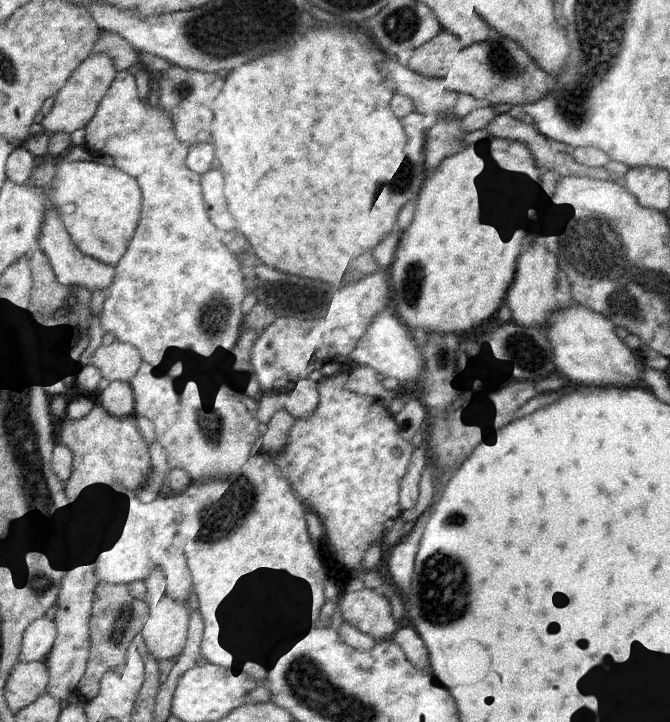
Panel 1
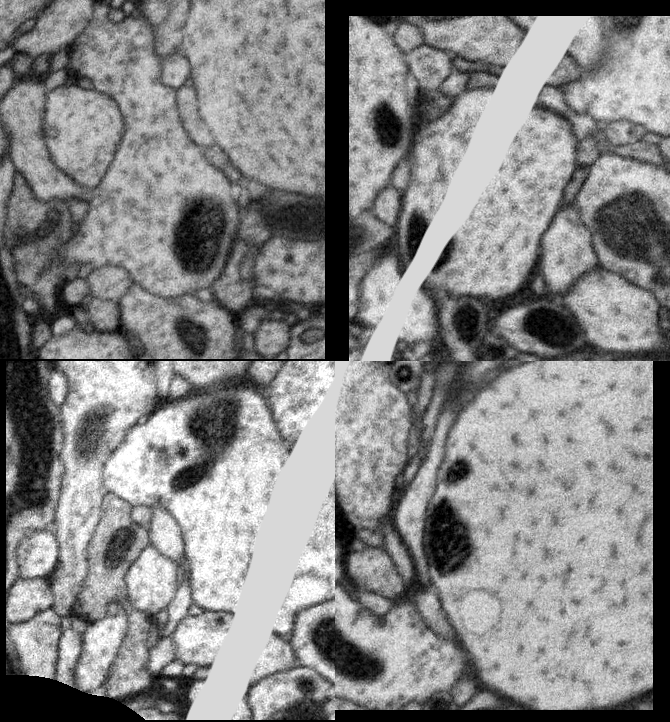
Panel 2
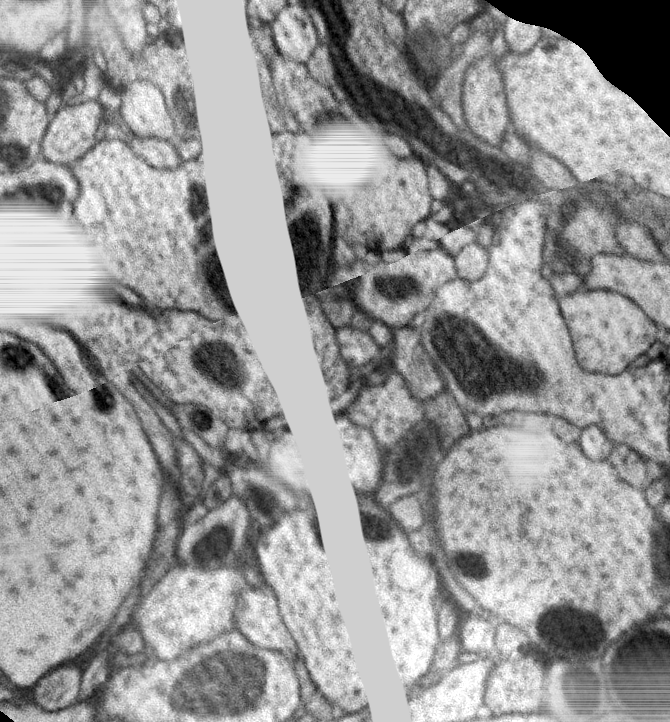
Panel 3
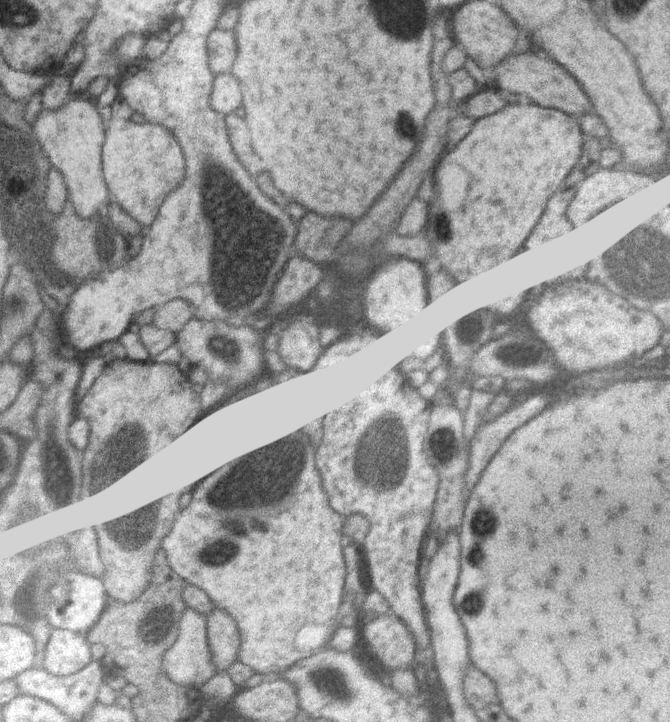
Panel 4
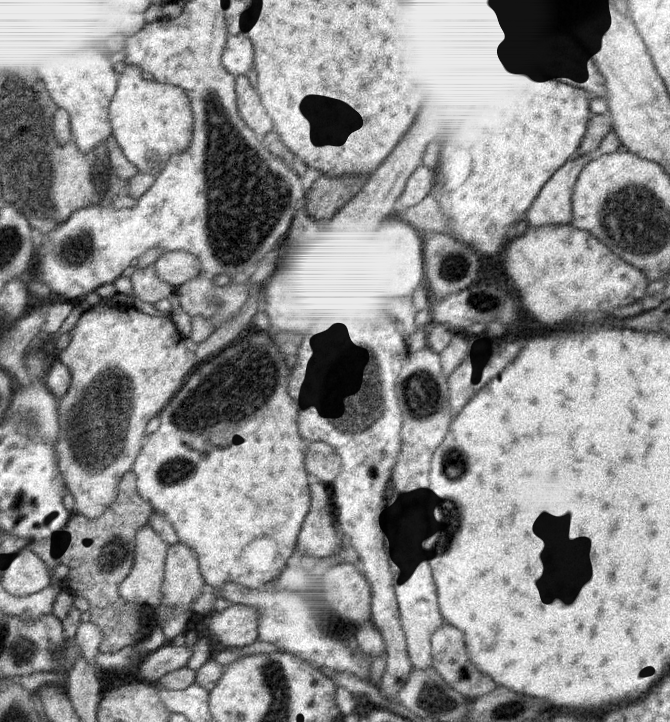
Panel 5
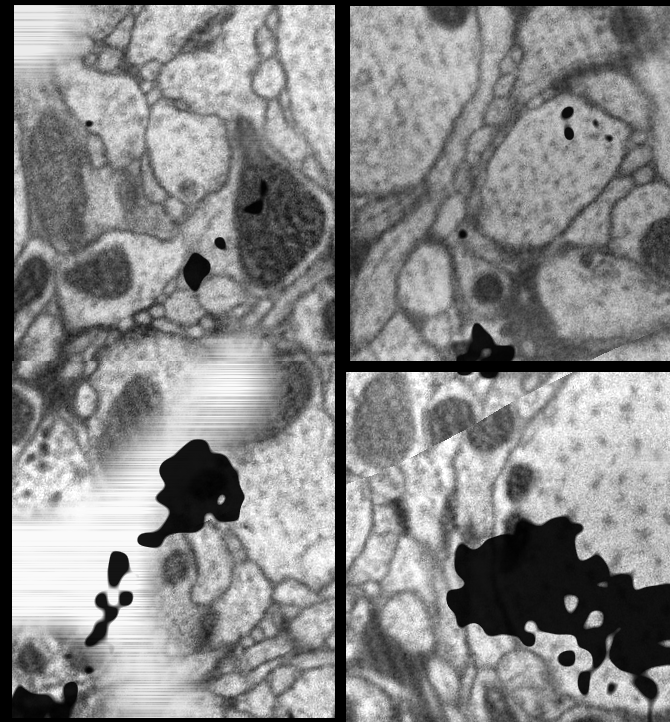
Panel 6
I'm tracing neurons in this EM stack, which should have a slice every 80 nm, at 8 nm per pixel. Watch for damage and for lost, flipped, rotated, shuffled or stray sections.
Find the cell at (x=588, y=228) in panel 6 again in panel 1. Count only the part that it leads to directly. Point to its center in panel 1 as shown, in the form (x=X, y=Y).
(x=539, y=287)

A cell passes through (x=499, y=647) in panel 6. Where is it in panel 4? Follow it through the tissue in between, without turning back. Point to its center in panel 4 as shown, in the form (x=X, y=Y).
(x=450, y=643)

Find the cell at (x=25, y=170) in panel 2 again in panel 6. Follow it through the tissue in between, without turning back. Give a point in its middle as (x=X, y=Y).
(x=110, y=105)

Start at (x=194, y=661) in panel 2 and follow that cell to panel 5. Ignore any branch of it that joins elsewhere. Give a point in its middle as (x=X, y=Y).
(x=237, y=627)

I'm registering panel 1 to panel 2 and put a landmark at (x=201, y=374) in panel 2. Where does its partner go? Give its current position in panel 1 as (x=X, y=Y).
(x=198, y=455)

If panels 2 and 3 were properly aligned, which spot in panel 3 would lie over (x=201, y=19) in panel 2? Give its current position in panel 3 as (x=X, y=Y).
(x=613, y=497)

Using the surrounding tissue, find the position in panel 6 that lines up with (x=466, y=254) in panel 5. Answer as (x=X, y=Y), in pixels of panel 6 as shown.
(x=501, y=283)

